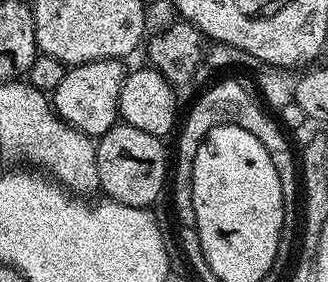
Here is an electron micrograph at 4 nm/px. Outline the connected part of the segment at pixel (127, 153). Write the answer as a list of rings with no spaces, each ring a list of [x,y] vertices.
[[[123,122],[106,130],[106,134],[95,141],[99,191],[119,204],[151,209],[160,191],[163,188],[165,191],[170,176],[170,152],[164,149],[164,143],[161,137],[146,134],[146,130],[138,130],[138,126]]]

